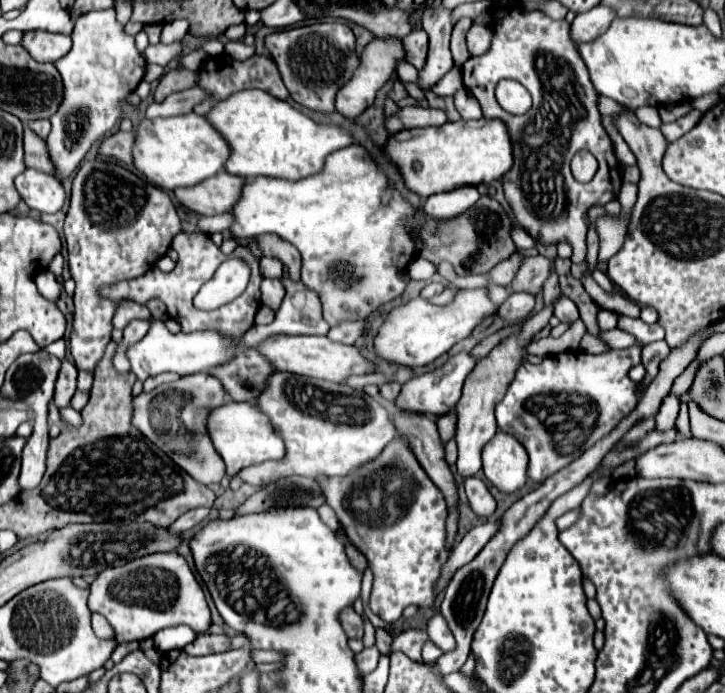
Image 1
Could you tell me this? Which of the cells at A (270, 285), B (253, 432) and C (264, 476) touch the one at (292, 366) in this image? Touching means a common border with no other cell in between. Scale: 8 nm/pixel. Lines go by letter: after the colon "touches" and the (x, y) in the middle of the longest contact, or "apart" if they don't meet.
A: apart
B: apart
C: touches (311, 376)

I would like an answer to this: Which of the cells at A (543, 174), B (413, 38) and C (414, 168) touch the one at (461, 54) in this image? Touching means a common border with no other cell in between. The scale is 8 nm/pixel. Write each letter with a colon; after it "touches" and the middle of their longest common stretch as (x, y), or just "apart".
A: touches (465, 60)
B: apart
C: apart

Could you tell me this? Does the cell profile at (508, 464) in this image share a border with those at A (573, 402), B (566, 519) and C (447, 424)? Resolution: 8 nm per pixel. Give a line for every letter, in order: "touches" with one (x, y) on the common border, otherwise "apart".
A: touches (522, 446)
B: apart
C: apart

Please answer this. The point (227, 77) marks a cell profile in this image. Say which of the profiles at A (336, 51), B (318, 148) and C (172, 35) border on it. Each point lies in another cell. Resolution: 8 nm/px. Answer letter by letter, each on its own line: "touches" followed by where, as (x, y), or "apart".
A: touches (280, 74)
B: touches (243, 90)
C: apart

